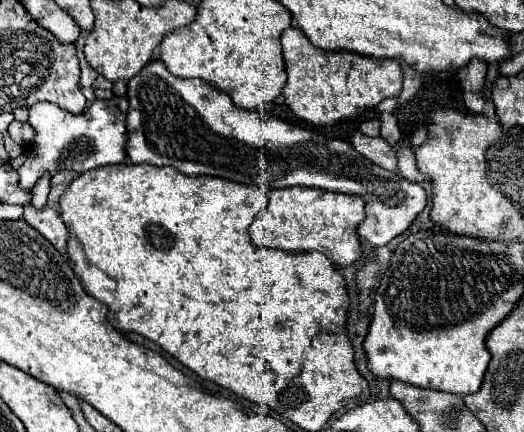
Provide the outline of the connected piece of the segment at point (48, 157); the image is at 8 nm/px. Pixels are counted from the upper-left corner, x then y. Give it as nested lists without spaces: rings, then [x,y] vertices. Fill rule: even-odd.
[[[116,96],[110,100],[96,100],[90,108],[86,108],[78,116],[68,114],[66,110],[58,108],[58,105],[51,102],[38,102],[30,106],[28,124],[36,130],[36,140],[28,150],[34,152],[36,156],[28,158],[16,170],[20,188],[30,190],[44,172],[56,174],[58,170],[74,170],[82,174],[100,166],[126,162],[126,152],[124,152],[126,110],[128,110],[128,100]]]

